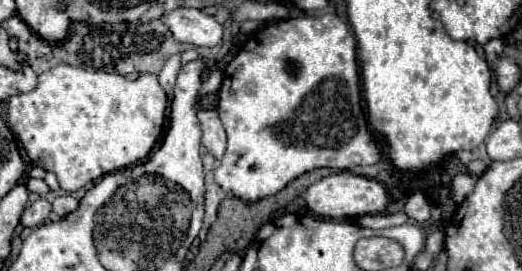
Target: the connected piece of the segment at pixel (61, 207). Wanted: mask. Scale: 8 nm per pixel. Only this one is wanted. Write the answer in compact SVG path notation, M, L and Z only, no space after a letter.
M58 195L54 201L52 201L52 211L60 217L72 213L74 209L78 207L78 199L72 197L72 195Z

